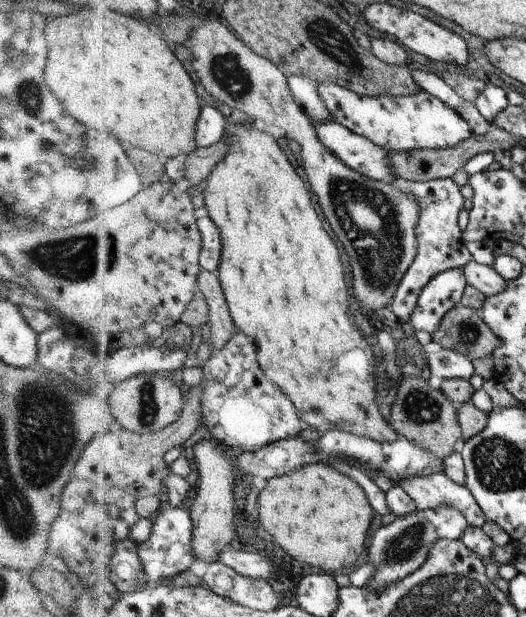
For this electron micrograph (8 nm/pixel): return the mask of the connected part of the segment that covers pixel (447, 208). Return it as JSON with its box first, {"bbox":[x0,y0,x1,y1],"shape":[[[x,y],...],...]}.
{"bbox":[390,178,472,321],"shape":[[[437,178],[427,182],[411,182],[405,179],[397,179],[392,182],[393,187],[397,187],[403,193],[413,193],[419,203],[419,221],[415,227],[417,237],[417,253],[411,267],[407,269],[405,275],[399,281],[395,295],[390,303],[390,310],[395,317],[401,321],[409,321],[421,290],[433,277],[441,272],[453,268],[462,268],[472,260],[466,242],[463,239],[462,231],[457,225],[457,216],[463,208],[465,199],[460,187],[453,182],[452,178]]]}

